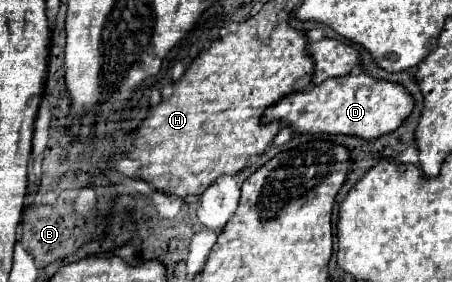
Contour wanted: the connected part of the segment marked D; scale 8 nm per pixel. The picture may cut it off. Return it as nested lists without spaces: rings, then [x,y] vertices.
[[[362,72],[328,78],[308,90],[288,94],[264,112],[262,122],[284,120],[300,134],[354,134],[370,140],[394,132],[412,114],[412,110],[414,98],[402,84]]]

